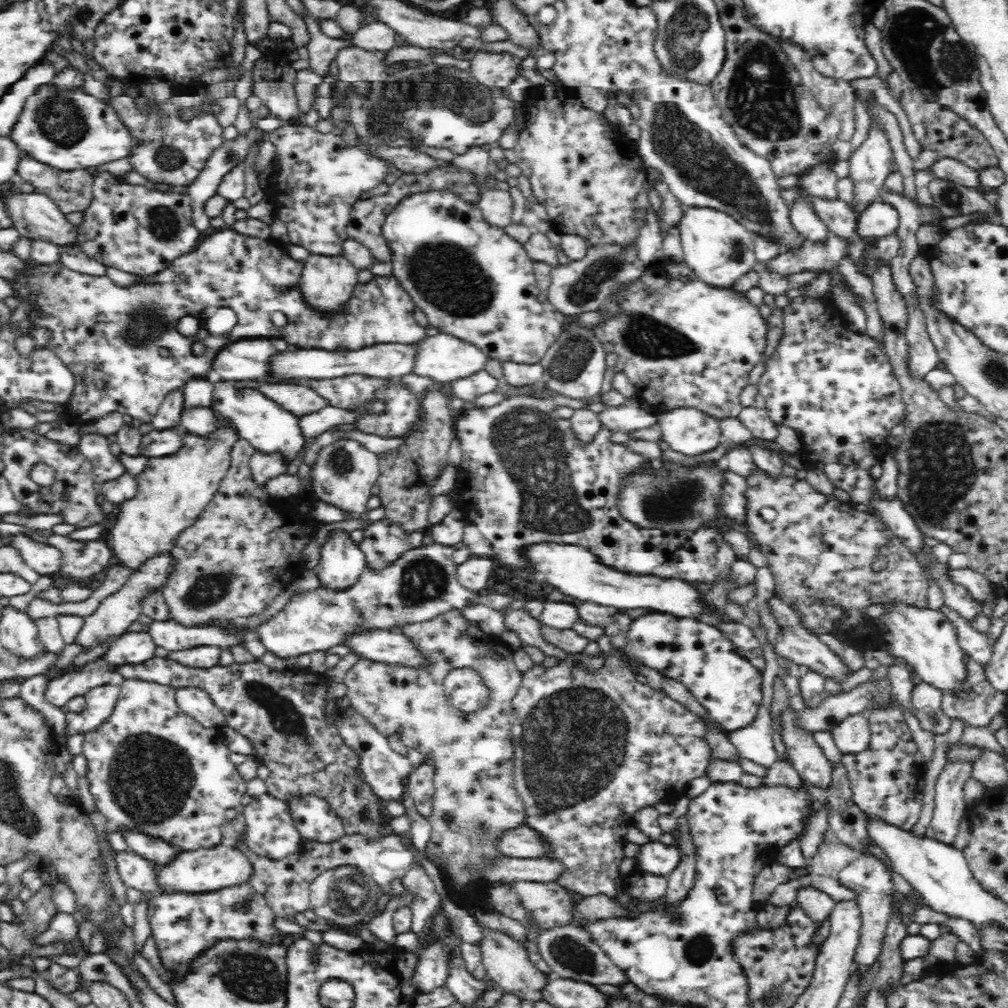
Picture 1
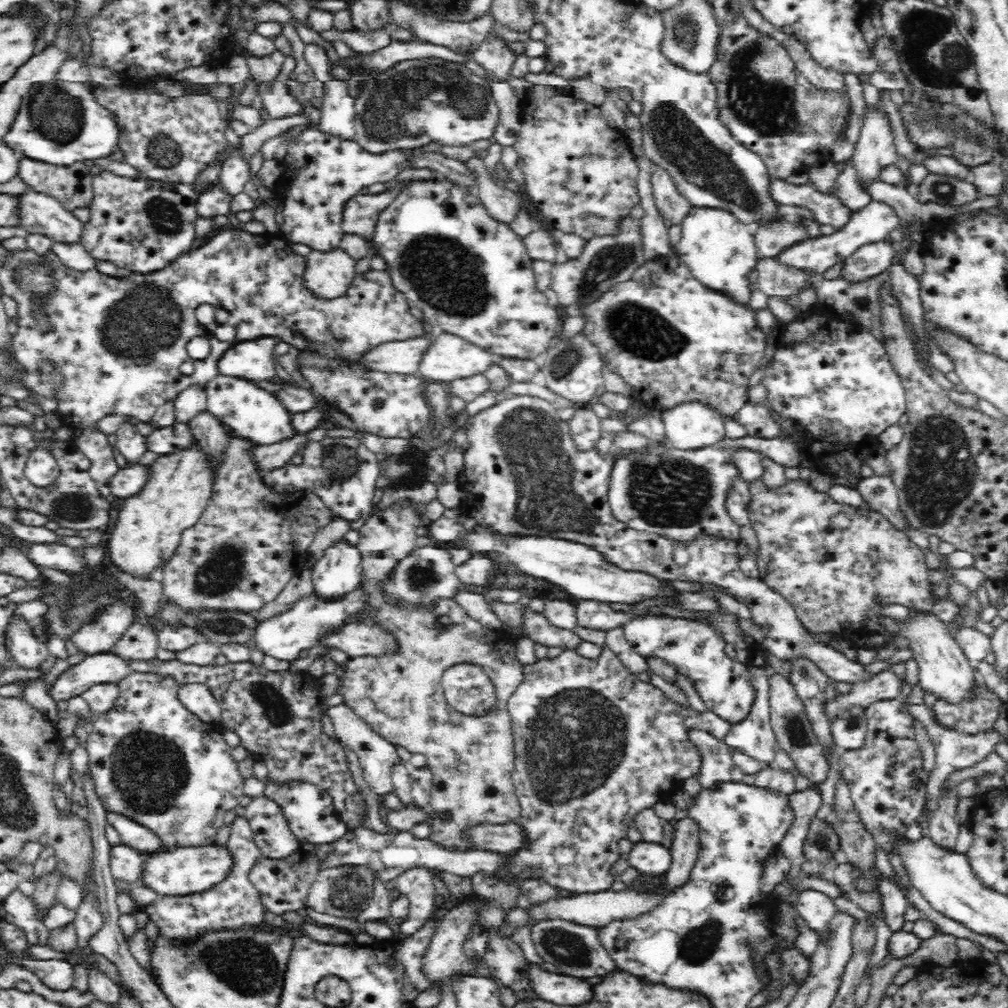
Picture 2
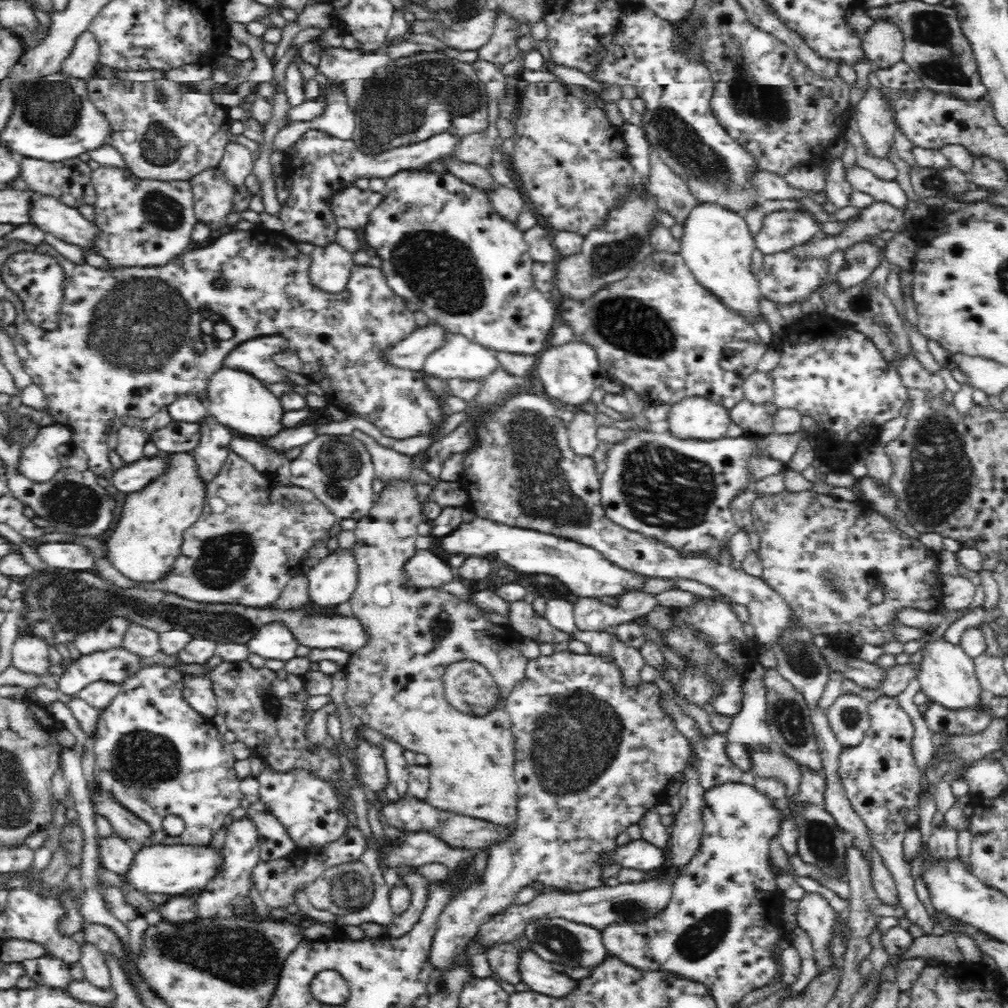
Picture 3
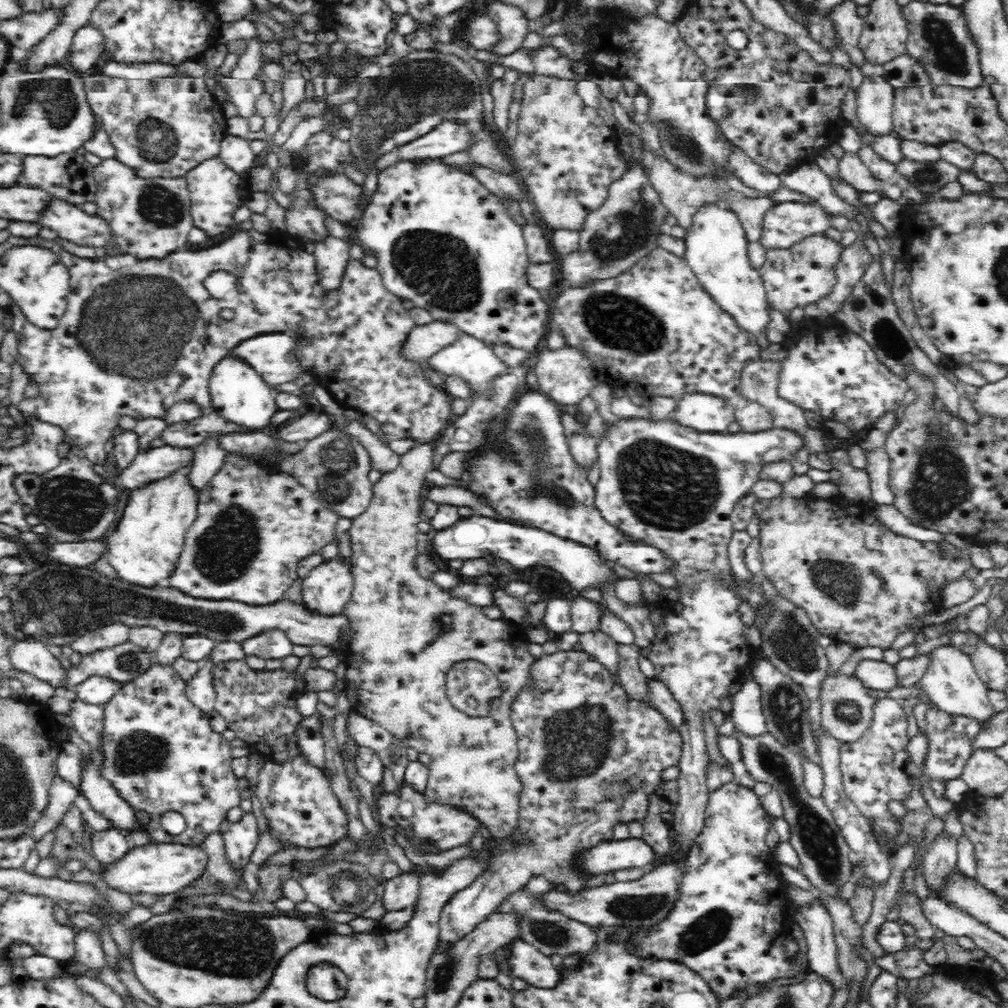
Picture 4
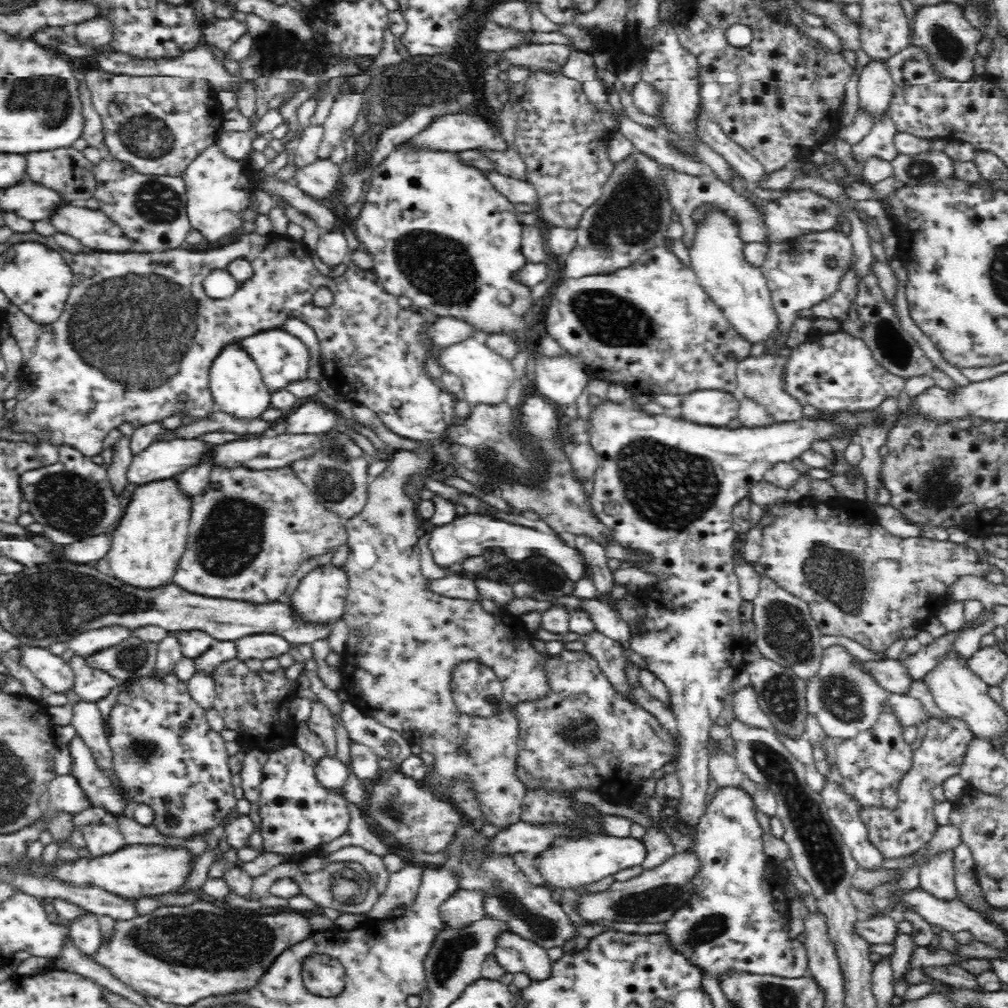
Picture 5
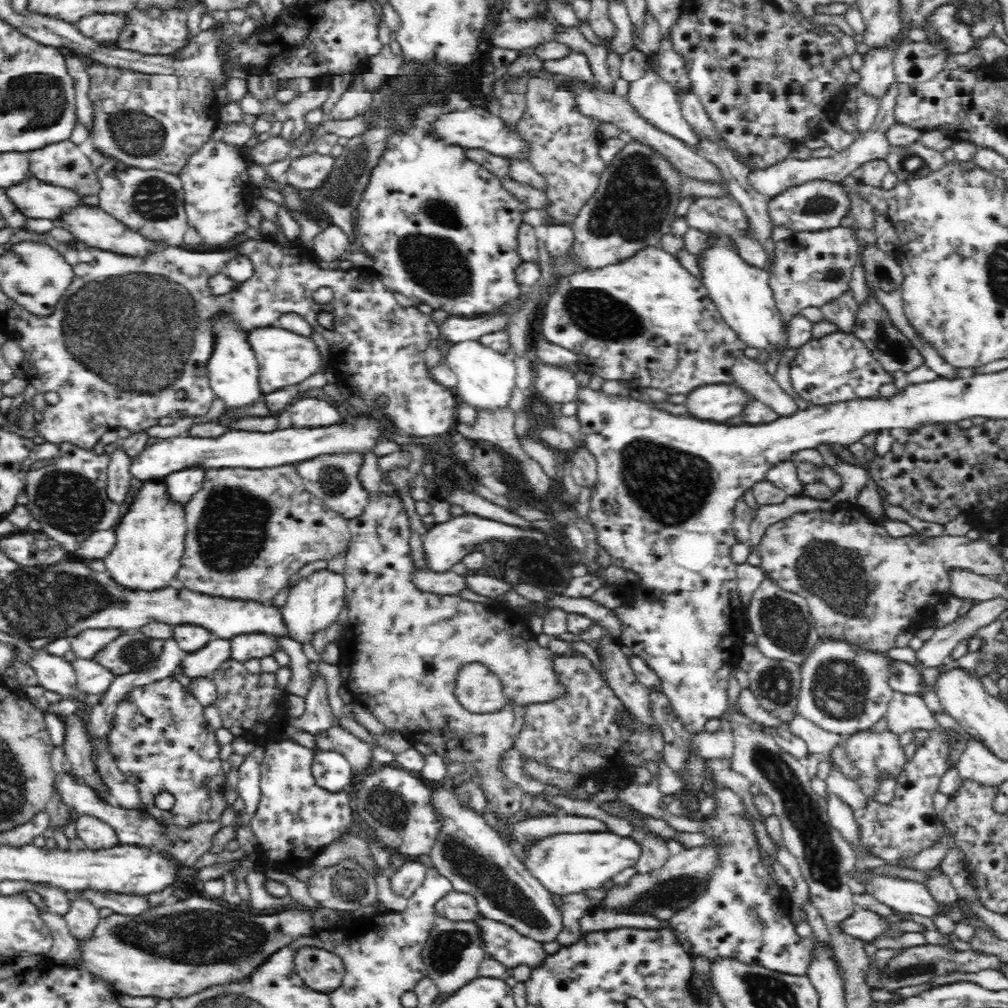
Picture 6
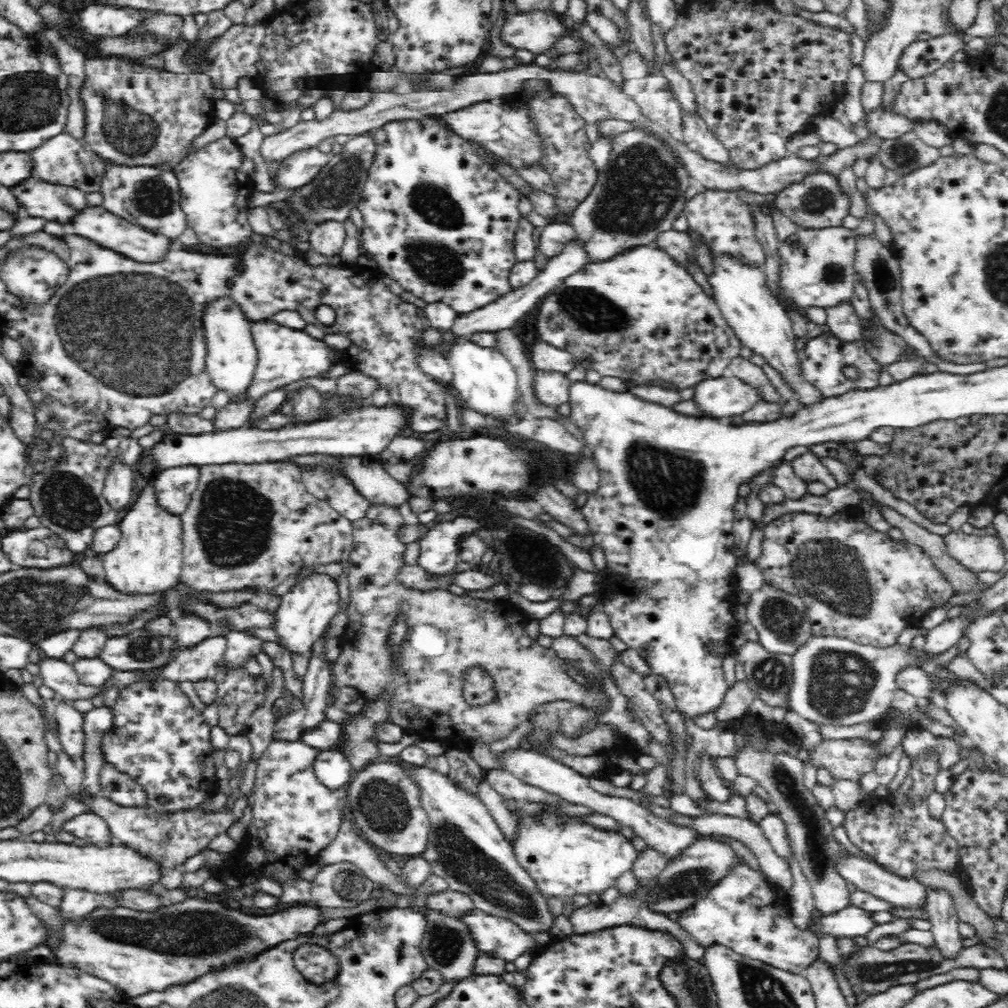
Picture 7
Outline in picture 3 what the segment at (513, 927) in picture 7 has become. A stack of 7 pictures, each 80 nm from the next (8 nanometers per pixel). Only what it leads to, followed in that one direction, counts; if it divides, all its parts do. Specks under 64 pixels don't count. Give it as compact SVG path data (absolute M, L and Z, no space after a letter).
M530 948L519 949L518 973L521 981L539 994L556 995L556 997L568 994L574 988L576 980L552 970L550 963Z

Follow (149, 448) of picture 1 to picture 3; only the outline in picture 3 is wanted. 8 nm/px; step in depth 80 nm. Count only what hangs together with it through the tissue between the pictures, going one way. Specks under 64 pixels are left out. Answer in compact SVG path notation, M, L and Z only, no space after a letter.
M170 421L164 428L156 430L150 441L158 450L186 453L198 446L202 438L202 423L199 421Z

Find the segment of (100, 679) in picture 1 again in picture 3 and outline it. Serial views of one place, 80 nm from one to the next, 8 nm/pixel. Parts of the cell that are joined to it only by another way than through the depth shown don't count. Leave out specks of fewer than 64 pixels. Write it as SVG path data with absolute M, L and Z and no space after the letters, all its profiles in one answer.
M126 647L96 651L73 661L57 679L57 688L65 695L76 696L88 683L100 679L121 683L145 666L144 657Z

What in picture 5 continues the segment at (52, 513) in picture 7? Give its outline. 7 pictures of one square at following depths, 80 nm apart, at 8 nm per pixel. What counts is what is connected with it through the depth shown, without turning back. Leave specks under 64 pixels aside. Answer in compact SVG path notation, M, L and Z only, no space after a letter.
M67 444L57 449L59 460L56 464L28 470L20 478L22 497L30 503L29 514L44 527L42 535L64 548L90 536L104 534L110 528L114 531L123 516L122 504L112 493L106 464L96 464Z

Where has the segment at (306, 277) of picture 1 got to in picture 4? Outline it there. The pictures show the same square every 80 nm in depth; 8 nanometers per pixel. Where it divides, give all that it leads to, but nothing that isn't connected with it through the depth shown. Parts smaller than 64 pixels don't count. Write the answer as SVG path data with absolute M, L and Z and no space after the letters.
M330 235L314 243L316 267L321 275L322 285L325 290L330 291L339 285L344 276L345 266L350 260L349 243Z

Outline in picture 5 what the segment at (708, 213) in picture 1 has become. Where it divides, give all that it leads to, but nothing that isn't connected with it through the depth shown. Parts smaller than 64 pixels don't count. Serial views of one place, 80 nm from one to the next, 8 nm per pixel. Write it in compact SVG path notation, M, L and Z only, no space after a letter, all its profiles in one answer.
M723 211L712 212L696 226L696 244L690 248L690 265L698 282L719 306L723 316L750 344L762 344L779 330L779 318L772 302L768 281L760 267L752 267L743 257L743 240Z

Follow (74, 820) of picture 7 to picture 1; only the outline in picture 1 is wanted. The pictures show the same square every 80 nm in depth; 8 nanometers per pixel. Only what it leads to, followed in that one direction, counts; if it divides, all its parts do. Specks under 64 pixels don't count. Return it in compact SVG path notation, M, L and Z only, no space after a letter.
M128 848L116 851L114 864L118 878L127 888L134 888L140 892L158 892L154 864L147 858Z

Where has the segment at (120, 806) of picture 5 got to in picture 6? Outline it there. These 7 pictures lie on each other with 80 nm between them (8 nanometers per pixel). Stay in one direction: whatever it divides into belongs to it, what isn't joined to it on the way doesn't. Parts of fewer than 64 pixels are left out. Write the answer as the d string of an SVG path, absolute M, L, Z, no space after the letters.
M75 712L59 716L59 719L66 728L61 748L66 754L67 762L86 781L86 785L90 785L101 797L101 794L105 793L105 786L97 775L95 763L90 759L93 749L82 717Z

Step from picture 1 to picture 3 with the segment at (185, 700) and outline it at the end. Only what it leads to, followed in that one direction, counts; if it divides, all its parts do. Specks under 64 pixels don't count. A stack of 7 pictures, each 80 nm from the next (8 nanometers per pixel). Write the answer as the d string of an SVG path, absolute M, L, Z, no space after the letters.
M208 671L190 676L184 686L184 698L194 710L212 719L217 714L217 698Z

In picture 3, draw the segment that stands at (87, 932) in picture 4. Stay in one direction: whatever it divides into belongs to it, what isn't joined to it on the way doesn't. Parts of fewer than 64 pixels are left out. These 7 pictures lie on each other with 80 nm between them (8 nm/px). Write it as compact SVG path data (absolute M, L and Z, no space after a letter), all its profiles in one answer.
M80 939L80 958L86 980L92 985L110 989L110 972L105 962L105 953L92 942Z

